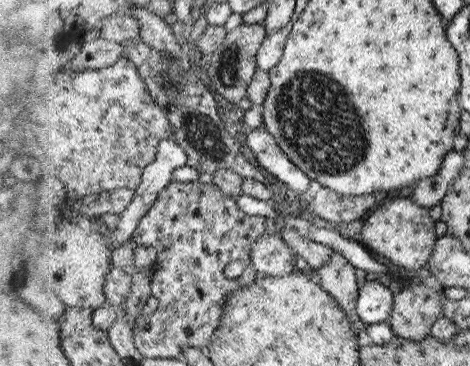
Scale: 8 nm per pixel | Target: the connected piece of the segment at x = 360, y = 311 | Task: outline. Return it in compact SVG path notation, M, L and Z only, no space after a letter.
M384 279L366 281L359 289L356 303L356 314L360 321L365 326L387 322L390 319L390 311L394 311L392 297L394 293L384 287Z

